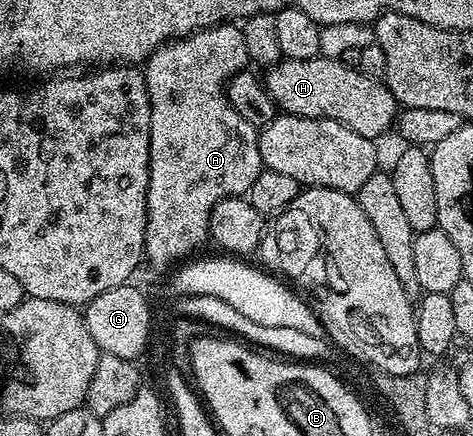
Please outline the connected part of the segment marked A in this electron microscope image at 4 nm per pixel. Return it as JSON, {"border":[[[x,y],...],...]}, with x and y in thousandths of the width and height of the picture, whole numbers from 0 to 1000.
{"border":[[[493,48],[429,62],[410,80],[347,99],[304,138],[307,193],[319,241],[304,592],[323,612],[364,615],[416,580],[406,576],[421,573],[442,548],[446,479],[474,456],[524,450],[531,424],[539,424],[539,406],[548,406],[556,388],[548,360],[545,294],[514,278],[514,268],[488,250],[488,232],[480,232],[476,220],[476,193],[486,177],[526,151],[514,76]]]}

